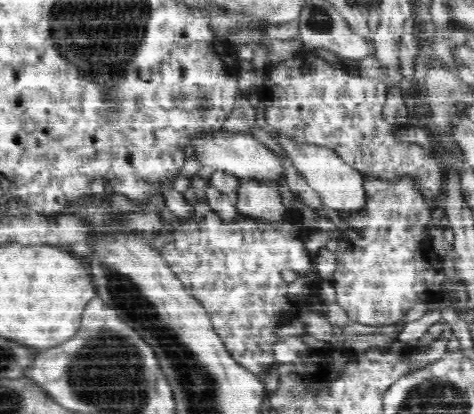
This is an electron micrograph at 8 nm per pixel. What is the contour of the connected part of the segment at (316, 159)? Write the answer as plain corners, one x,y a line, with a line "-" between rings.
271,129
273,139
279,147
285,151
293,167
297,169
306,179
307,183
318,193
322,204
336,211
357,209
364,200
364,189
362,186
362,173
355,167
348,165
337,151
332,147
301,140
293,134

